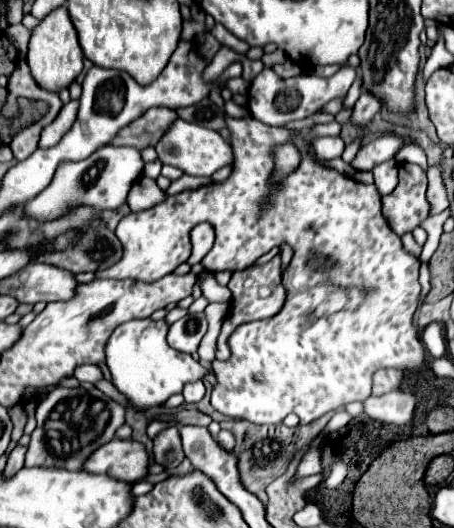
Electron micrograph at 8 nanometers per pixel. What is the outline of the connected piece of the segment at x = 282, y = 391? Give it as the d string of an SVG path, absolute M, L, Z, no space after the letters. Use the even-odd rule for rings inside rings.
M227 115L227 127L231 131L231 147L233 147L233 155L235 155L235 165L233 165L233 173L229 175L227 181L223 183L209 183L209 185L203 185L203 187L197 187L197 189L185 189L173 197L167 197L165 201L157 203L155 207L151 209L145 209L145 211L139 211L139 213L129 213L127 217L123 217L117 225L117 231L115 235L119 237L119 241L123 243L123 259L119 261L119 265L107 269L107 271L101 271L101 273L95 273L97 277L103 279L103 275L109 275L109 279L133 279L133 281L145 281L145 283L153 283L169 273L173 273L173 269L181 263L185 263L191 255L191 239L189 239L189 231L201 223L201 221L209 221L215 229L215 245L213 249L203 257L201 265L205 271L239 271L239 269L245 269L249 267L255 257L251 257L251 251L257 249L257 235L271 235L271 237L279 237L279 241L285 241L287 245L293 247L295 255L291 259L291 269L285 269L283 273L283 287L287 289L287 301L285 301L285 309L279 311L279 315L271 317L271 319L263 319L263 321L251 321L251 323L245 323L241 327L235 329L235 333L231 335L229 339L229 345L231 345L231 357L227 361L213 361L213 373L217 377L217 385L211 393L211 405L213 409L217 409L219 413L223 413L225 417L233 417L233 419L245 419L245 421L251 421L255 425L275 425L275 423L281 423L285 415L289 413L295 413L299 417L299 425L307 425L315 419L319 419L321 415L329 413L329 411L337 411L341 407L345 407L347 403L353 403L353 401L365 401L369 395L371 395L371 375L377 371L377 369L401 369L401 371L413 371L413 369L421 369L425 367L425 357L427 357L427 351L423 347L423 341L421 341L421 333L417 329L417 325L413 325L413 313L417 309L417 297L419 297L419 291L421 291L421 285L419 285L419 259L415 259L413 255L409 255L403 245L401 245L401 237L395 235L391 231L391 227L387 225L385 217L381 215L381 195L377 191L375 185L365 185L365 183L359 183L355 179L351 179L349 175L343 175L319 161L313 159L313 155L307 151L309 143L303 139L303 133L301 131L295 131L295 129L287 129L287 127L269 127L269 125L263 125L259 123L257 119L253 117L245 117L245 119L233 119ZM285 143L291 143L299 149L301 153L301 161L297 165L297 169L289 175L285 175L285 179L281 181L281 187L277 187L277 183L273 181L273 175L275 175L275 157L273 157L273 149L277 145L285 145Z

